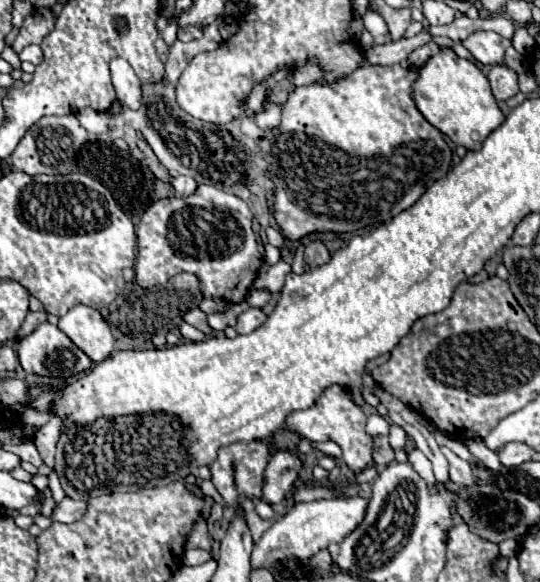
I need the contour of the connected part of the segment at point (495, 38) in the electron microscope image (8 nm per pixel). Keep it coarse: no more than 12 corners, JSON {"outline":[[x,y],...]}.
{"outline":[[475,32],[463,46],[483,66],[501,64],[511,44],[495,32]]}

